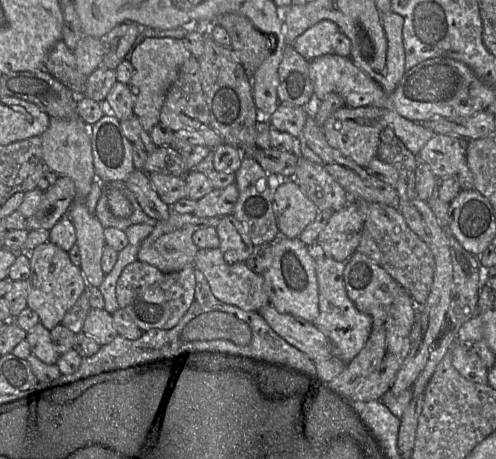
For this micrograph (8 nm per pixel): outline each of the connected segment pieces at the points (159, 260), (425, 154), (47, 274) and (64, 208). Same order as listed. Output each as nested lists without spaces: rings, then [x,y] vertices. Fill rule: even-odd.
[[[171,211],[169,218],[158,221],[153,232],[142,242],[138,251],[137,260],[148,263],[164,273],[180,271],[193,265],[195,255],[199,248],[192,240],[193,234],[200,229],[215,227],[221,217],[200,218],[192,214],[178,214]]]
[[[434,134],[421,149],[418,157],[420,163],[430,166],[437,179],[456,176],[462,190],[474,189],[473,174],[466,161],[462,138]]]
[[[49,241],[31,251],[29,261],[27,307],[34,311],[38,315],[40,323],[51,331],[61,324],[65,314],[88,289],[88,285],[80,268],[72,264],[68,253]]]
[[[59,176],[54,185],[43,192],[37,211],[26,219],[26,230],[48,230],[67,216],[75,199],[75,184],[66,176]]]

